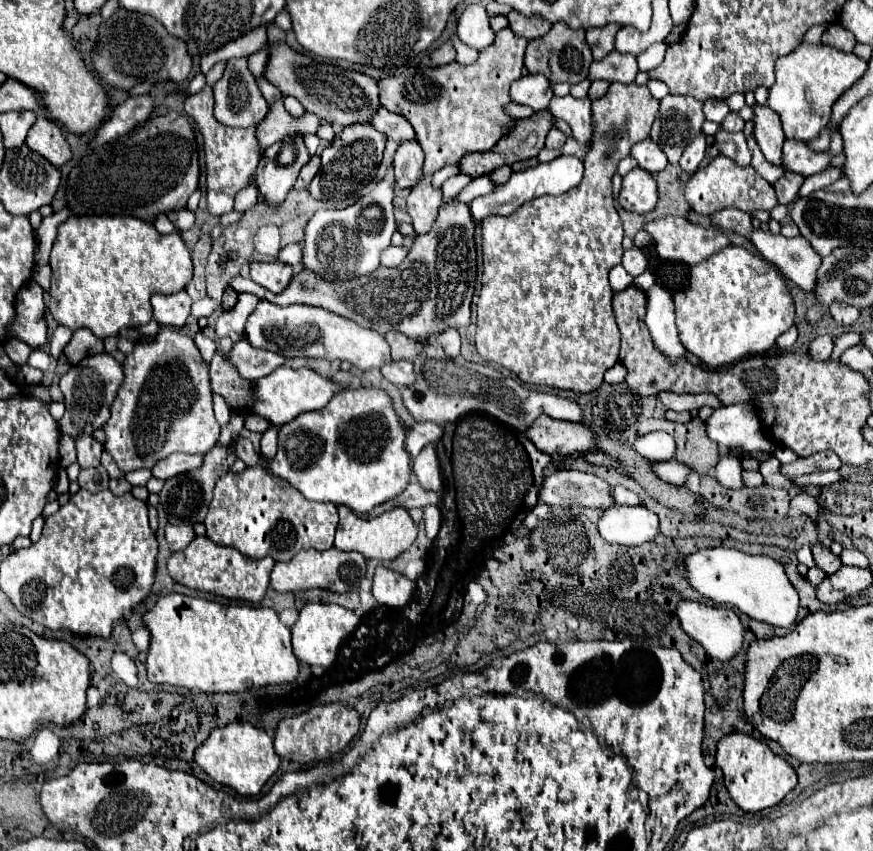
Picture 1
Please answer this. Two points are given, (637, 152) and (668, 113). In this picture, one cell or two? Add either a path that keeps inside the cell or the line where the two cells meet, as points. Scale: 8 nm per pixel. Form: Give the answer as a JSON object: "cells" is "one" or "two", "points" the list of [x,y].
{"cells":"two","points":[[649,138],[651,138],[655,143],[657,143],[657,145],[661,148],[661,151],[665,153],[668,159],[668,163]]}

